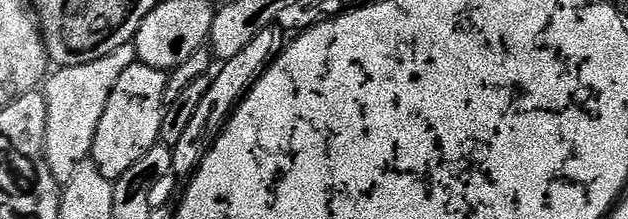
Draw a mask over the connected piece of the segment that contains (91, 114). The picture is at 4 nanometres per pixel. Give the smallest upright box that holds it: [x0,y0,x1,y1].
[45,42,137,185]

